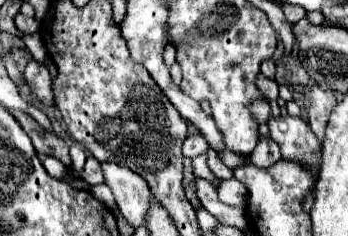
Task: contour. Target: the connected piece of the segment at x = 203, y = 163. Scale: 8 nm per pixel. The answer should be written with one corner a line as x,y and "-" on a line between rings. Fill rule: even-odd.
200,155
192,159
193,174
195,177
204,178
212,183
216,177
207,165
207,155

